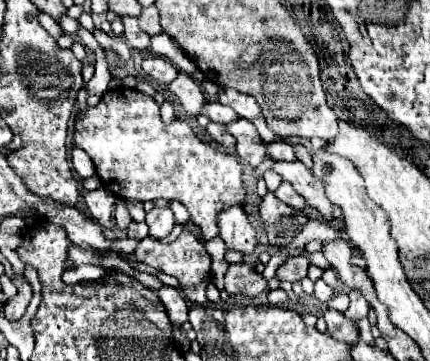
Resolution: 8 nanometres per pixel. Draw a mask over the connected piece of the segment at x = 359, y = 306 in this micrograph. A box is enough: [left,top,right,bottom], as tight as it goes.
[344,291,370,321]

